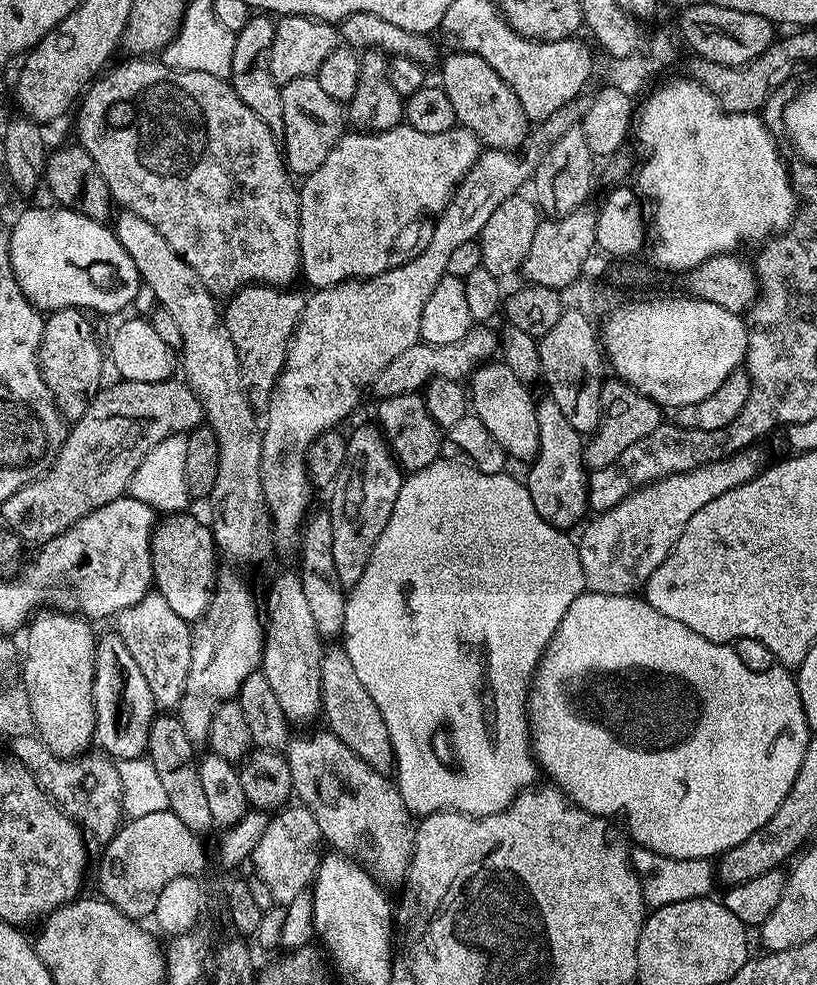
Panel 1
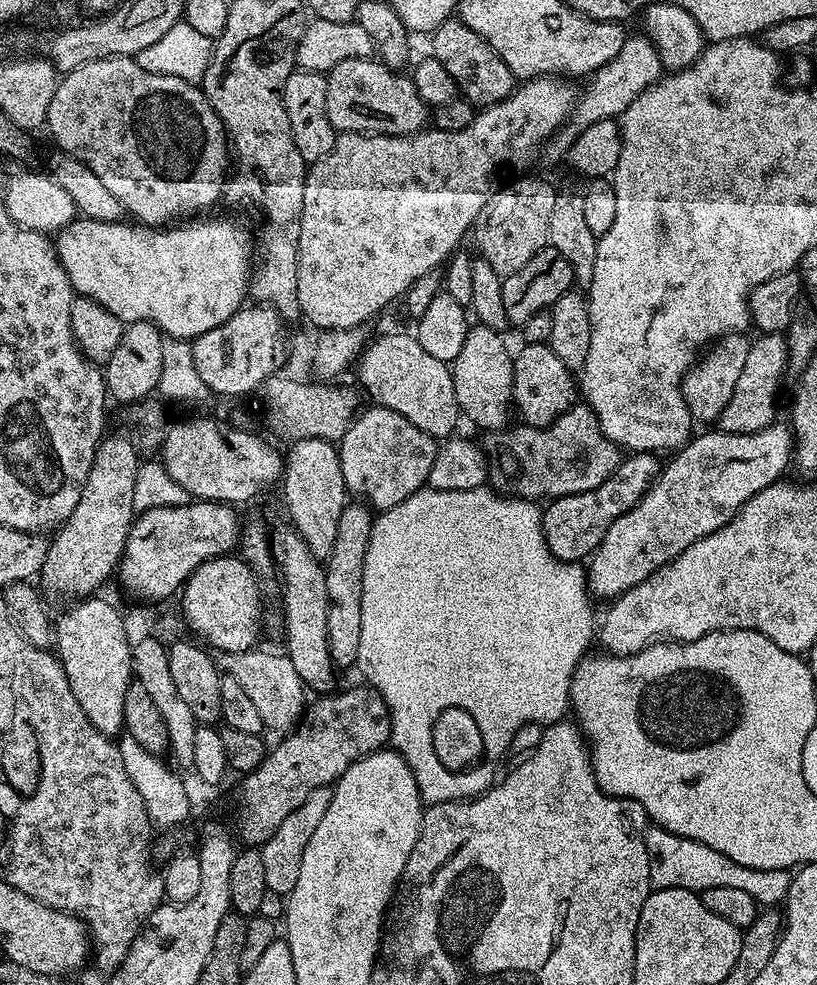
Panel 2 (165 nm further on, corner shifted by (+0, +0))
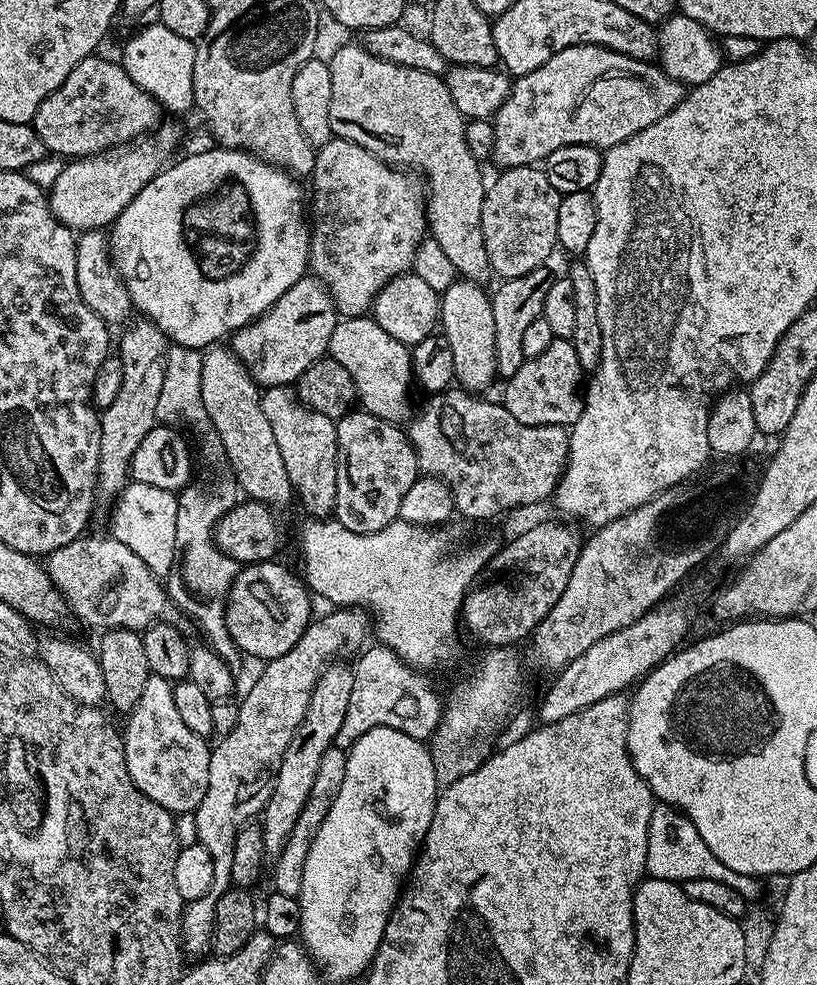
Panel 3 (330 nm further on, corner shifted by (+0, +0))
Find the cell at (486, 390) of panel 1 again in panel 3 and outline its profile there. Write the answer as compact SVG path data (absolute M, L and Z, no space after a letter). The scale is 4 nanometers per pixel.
M463 278L450 285L439 297L440 314L439 327L446 342L450 342L450 354L454 354L454 374L455 383L466 392L473 394L483 393L483 388L488 388L492 384L492 379L497 379L496 355L494 354L494 310L492 309L492 297L479 284L470 282Z

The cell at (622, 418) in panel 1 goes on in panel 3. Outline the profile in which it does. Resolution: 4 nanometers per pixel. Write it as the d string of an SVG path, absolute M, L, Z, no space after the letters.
M459 386L449 387L427 397L424 409L417 411L407 425L408 441L416 451L416 461L425 476L436 476L452 492L457 513L470 520L492 520L503 508L540 504L555 493L568 461L568 433L565 425L526 426L506 410L503 403L491 404Z

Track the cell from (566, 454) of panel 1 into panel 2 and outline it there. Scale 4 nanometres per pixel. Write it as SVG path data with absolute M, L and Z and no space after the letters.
M525 343L523 345L524 349L519 353L518 351L515 353L512 365L514 366L514 386L512 387L512 399L514 401L515 411L518 413L519 419L523 421L523 423L529 424L530 426L534 426L535 428L545 428L547 424L552 424L556 421L560 415L564 413L564 411L569 408L569 406L577 403L578 400L578 380L574 375L573 369L568 368L566 366L566 362L562 362L562 358L558 358L558 354L554 354L554 350L549 348L547 344L529 344Z

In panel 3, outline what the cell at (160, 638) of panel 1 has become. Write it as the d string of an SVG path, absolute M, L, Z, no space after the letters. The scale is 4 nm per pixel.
M149 674L146 678L146 690L142 690L135 709L127 713L128 725L122 728L126 770L134 786L138 786L150 802L158 802L158 806L173 814L195 813L210 783L212 749L205 737L194 734L194 730L182 722L172 686L173 681L161 676Z

